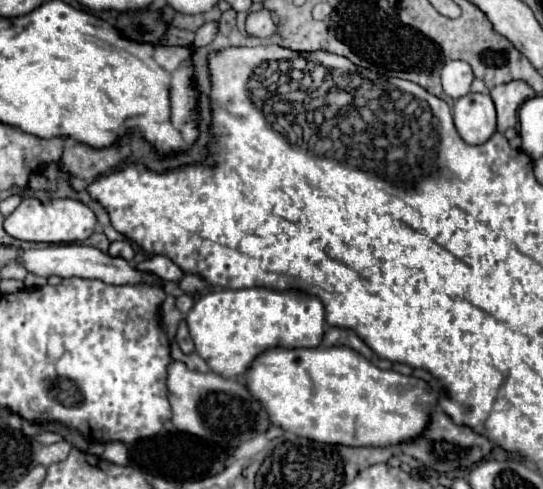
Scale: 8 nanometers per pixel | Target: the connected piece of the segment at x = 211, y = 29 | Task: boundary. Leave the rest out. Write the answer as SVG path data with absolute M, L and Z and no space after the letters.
M208 21L208 23L204 23L198 31L196 31L196 45L198 47L202 47L202 45L206 45L208 41L206 41L206 37L216 37L216 33L218 33L218 21Z

